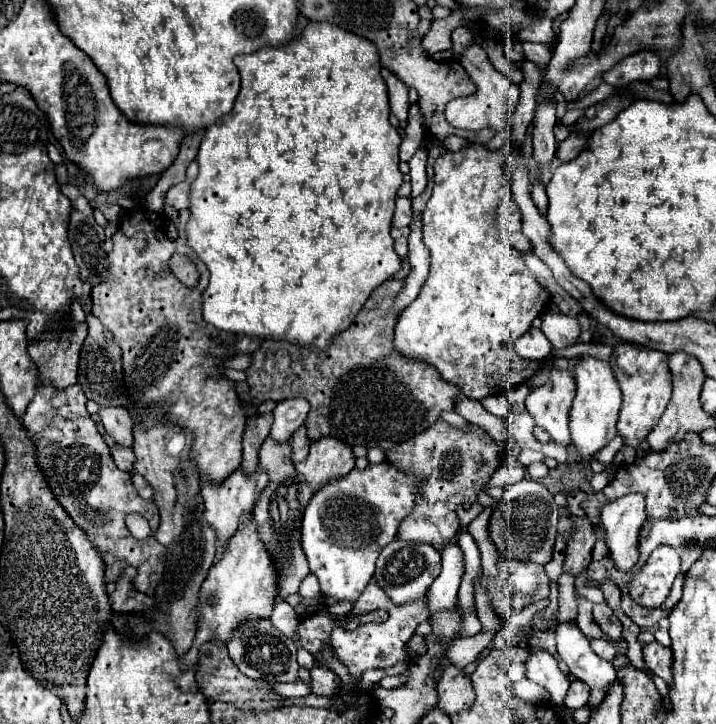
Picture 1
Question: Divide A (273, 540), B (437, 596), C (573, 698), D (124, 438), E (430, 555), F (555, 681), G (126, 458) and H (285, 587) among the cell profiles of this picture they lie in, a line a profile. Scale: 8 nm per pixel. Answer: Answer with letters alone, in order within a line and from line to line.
A H
B
C
D
E
F
G

